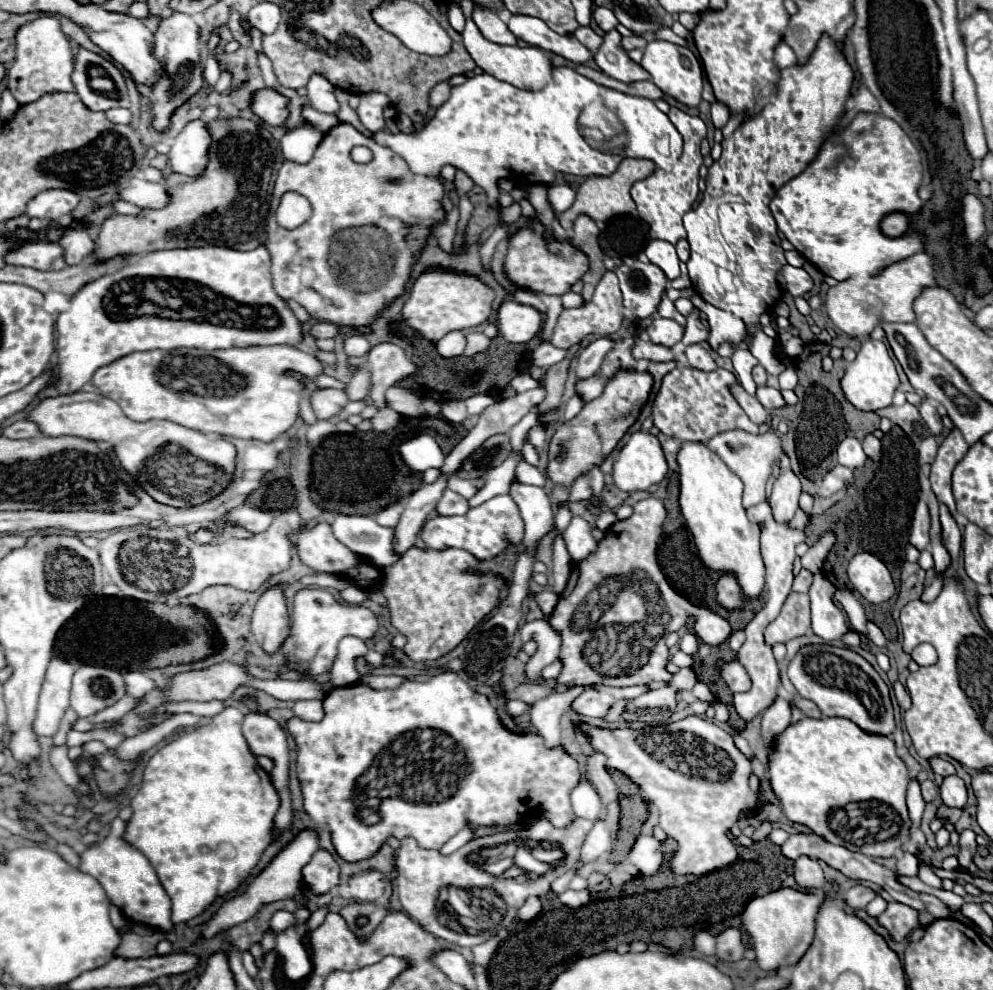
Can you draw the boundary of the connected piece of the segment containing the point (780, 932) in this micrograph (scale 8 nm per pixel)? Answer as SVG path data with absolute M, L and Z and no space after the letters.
M783 886L765 896L753 898L743 910L743 926L747 928L759 968L775 972L783 966L797 964L809 950L815 932L815 914L821 906L821 894L813 890Z

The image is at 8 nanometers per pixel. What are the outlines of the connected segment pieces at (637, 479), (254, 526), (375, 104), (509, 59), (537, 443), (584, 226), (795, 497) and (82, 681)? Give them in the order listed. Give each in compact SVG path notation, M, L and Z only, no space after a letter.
M649 432L631 434L631 440L621 448L613 466L615 484L625 492L649 490L649 486L659 484L667 472L669 466L661 442Z
M241 506L233 512L229 512L227 518L231 518L233 522L245 526L251 532L265 532L273 522L273 516L269 512L261 512L257 508L247 508L247 506Z
M367 92L361 94L361 104L357 108L357 114L363 122L365 128L369 128L371 132L379 132L385 128L385 118L383 118L383 110L385 106L389 106L389 98L383 96L381 92Z
M467 18L467 24L465 24L465 30L463 30L463 44L467 48L467 52L471 54L471 58L475 60L475 64L479 68L483 68L487 74L495 76L497 80L503 80L503 82L509 82L517 88L523 88L523 90L539 90L547 84L547 80L551 80L551 70L553 70L553 64L549 60L549 54L541 48L535 48L535 46L503 46L503 44L495 44L491 40L487 40L481 30L477 28L477 24Z
M533 426L533 428L529 430L529 438L531 438L533 446L535 446L537 450L541 450L543 444L545 444L545 440L547 440L547 432L545 432L541 426Z
M581 214L577 220L575 220L575 236L571 238L571 242L577 246L577 248L583 248L583 252L587 252L589 260L591 260L591 270L585 272L583 276L583 282L585 282L585 288L581 292L581 296L587 300L591 300L593 296L593 290L595 286L599 284L601 276L607 272L607 268L603 266L603 250L599 246L599 228L597 228L597 222L593 218L589 218L587 214Z
M787 468L777 476L773 492L769 496L775 520L789 522L799 508L799 496L801 496L801 478L791 468Z
M81 666L73 676L71 708L79 718L89 718L125 696L125 680L121 672L105 666Z

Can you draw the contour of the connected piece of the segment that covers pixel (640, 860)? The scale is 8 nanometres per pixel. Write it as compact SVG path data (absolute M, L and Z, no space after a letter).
M639 836L629 860L639 868L641 874L645 876L655 876L663 864L663 852L661 852L661 842L655 840L653 836Z

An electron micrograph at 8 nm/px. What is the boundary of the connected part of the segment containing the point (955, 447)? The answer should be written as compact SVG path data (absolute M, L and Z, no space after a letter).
M953 430L951 434L945 436L945 440L939 446L937 458L931 466L931 488L939 496L939 502L945 502L951 508L951 514L957 518L955 512L955 498L953 498L953 488L951 488L951 476L959 460L967 454L969 444L963 440L959 430Z

